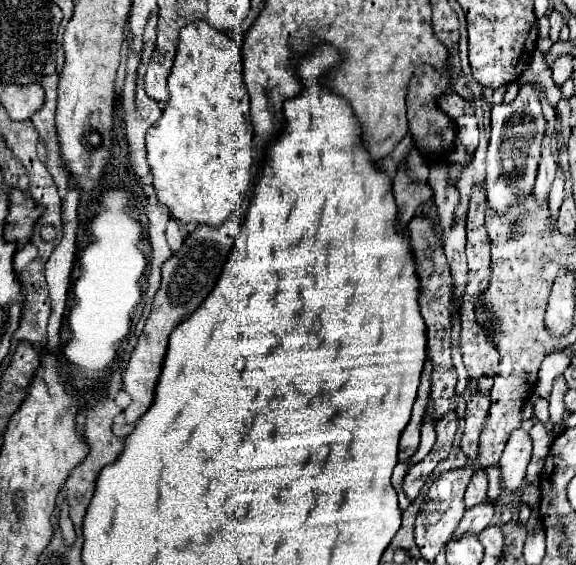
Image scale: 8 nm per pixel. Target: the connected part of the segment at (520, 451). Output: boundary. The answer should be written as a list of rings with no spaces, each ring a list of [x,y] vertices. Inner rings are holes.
[[[514,430],[500,458],[500,470],[502,470],[502,480],[506,490],[516,492],[522,486],[530,456],[532,456],[532,440],[528,432]]]

